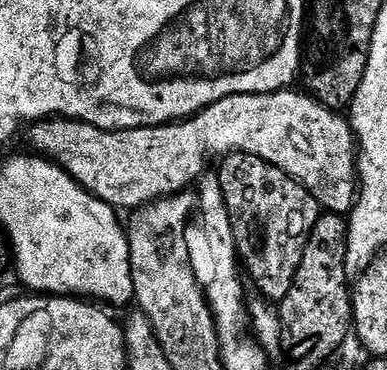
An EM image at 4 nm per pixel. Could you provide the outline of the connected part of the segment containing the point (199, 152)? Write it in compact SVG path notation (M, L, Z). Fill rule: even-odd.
M297 89L275 91L272 95L232 95L212 103L196 115L163 127L140 127L126 131L104 131L77 119L50 117L28 128L29 143L38 156L62 167L80 187L114 209L136 209L158 199L176 196L184 187L200 180L205 167L205 154L224 157L230 153L254 155L303 184L326 212L348 216L357 201L357 141L344 114L317 102L312 95Z

